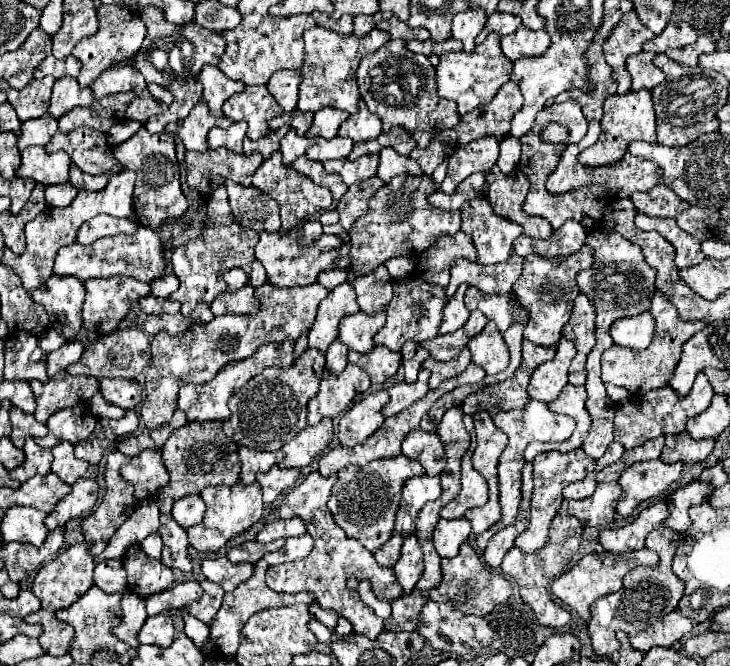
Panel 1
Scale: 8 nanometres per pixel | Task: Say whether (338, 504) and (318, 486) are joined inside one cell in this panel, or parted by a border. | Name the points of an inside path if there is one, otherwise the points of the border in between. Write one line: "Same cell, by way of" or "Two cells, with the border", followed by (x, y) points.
Two cells, with the border (338, 474), (338, 481), (333, 485), (331, 498), (327, 503), (329, 511), (335, 523), (350, 538), (357, 539), (365, 549), (373, 552)

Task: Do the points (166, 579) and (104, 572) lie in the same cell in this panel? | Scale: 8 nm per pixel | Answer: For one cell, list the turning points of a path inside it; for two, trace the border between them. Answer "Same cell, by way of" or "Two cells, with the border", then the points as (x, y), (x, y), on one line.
Two cells, with the border (122, 559), (123, 567), (126, 571), (129, 589)

